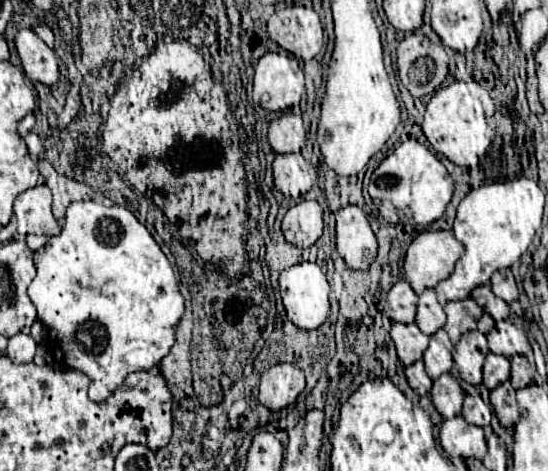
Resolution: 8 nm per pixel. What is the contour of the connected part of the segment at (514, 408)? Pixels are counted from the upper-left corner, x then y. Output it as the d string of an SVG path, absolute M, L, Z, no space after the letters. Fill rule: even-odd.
M504 381L490 391L490 403L502 427L514 427L520 420L516 389L512 389L510 381Z

